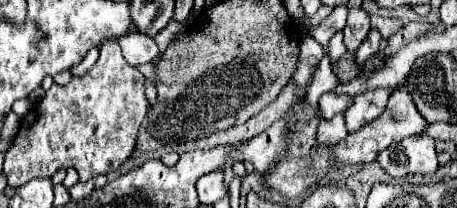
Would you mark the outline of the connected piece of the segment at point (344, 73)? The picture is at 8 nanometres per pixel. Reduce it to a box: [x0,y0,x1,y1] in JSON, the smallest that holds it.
[333,51,363,83]

